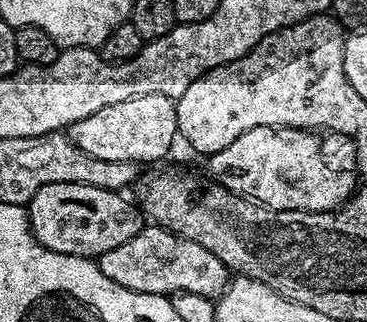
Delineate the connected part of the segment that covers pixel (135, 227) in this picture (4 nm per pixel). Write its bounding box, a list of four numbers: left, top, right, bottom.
[26,180,145,258]

